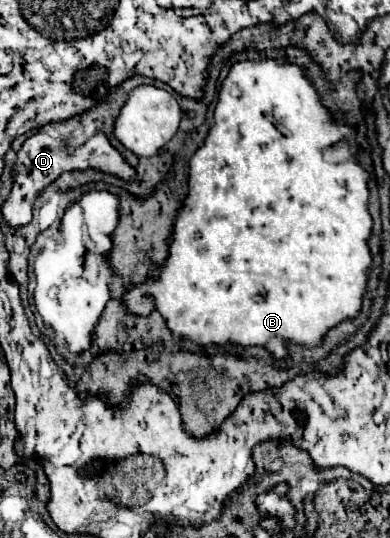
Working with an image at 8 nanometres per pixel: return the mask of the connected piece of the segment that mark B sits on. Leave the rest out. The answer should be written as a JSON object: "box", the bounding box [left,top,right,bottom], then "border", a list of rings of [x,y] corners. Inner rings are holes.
{"box":[123,60,373,358],"border":[[[261,60],[261,62],[239,62],[239,64],[235,64],[235,66],[233,66],[233,68],[231,68],[231,70],[229,70],[229,76],[227,76],[227,80],[225,80],[225,82],[223,82],[223,90],[221,90],[221,94],[219,94],[219,102],[217,102],[217,108],[215,108],[215,124],[213,124],[213,126],[211,126],[211,130],[209,130],[209,136],[207,136],[207,140],[205,140],[205,144],[203,144],[203,148],[199,148],[199,150],[197,150],[197,152],[195,152],[195,154],[193,154],[193,158],[191,158],[191,162],[189,162],[189,186],[191,186],[191,192],[189,192],[189,196],[187,196],[187,200],[185,200],[185,204],[183,204],[183,208],[181,208],[181,212],[179,212],[179,218],[177,218],[177,224],[175,224],[175,232],[173,232],[173,236],[171,236],[171,250],[169,250],[169,260],[167,260],[167,262],[165,262],[165,266],[163,266],[163,274],[161,274],[161,280],[159,280],[159,282],[147,282],[147,284],[139,284],[139,286],[135,286],[135,288],[133,288],[133,290],[131,290],[131,292],[129,292],[129,294],[125,294],[125,296],[123,296],[123,302],[125,302],[125,304],[127,304],[127,306],[129,306],[129,310],[131,310],[131,312],[133,312],[133,314],[141,314],[141,316],[147,316],[147,314],[149,314],[149,312],[151,312],[151,310],[153,310],[153,308],[157,308],[157,310],[159,310],[159,312],[161,312],[161,314],[163,314],[163,316],[165,316],[165,318],[167,318],[167,326],[169,326],[169,328],[171,328],[171,330],[173,330],[173,332],[175,332],[175,334],[179,334],[179,336],[185,336],[185,338],[193,338],[193,340],[195,340],[195,342],[199,342],[199,344],[201,344],[201,346],[207,346],[207,344],[225,344],[225,342],[235,342],[235,344],[241,344],[241,346],[249,346],[249,344],[265,344],[265,346],[267,346],[267,348],[269,348],[269,350],[271,350],[271,352],[273,352],[273,354],[275,354],[275,356],[277,356],[277,358],[281,358],[281,356],[283,356],[283,354],[285,354],[285,340],[291,340],[291,342],[299,342],[299,344],[305,344],[305,346],[309,346],[309,348],[313,348],[313,346],[317,346],[317,344],[319,344],[319,342],[321,342],[321,338],[323,338],[323,334],[325,334],[325,332],[327,332],[327,330],[329,330],[329,328],[331,328],[331,326],[337,326],[337,324],[339,324],[339,322],[343,322],[343,320],[349,320],[349,318],[353,318],[353,316],[355,316],[355,314],[357,314],[357,312],[359,312],[359,308],[361,308],[361,296],[363,296],[363,290],[365,290],[365,284],[367,284],[367,274],[365,274],[365,272],[367,272],[367,266],[369,266],[369,264],[371,264],[371,254],[369,254],[369,246],[367,246],[367,238],[369,238],[369,232],[371,232],[371,226],[373,226],[373,220],[371,220],[371,216],[369,216],[369,210],[367,210],[367,198],[369,198],[369,190],[367,190],[367,172],[365,172],[365,170],[363,170],[363,168],[361,168],[361,166],[357,166],[357,164],[355,164],[355,162],[353,162],[353,160],[349,160],[349,158],[347,158],[347,160],[341,160],[341,162],[339,162],[339,164],[335,164],[335,162],[329,162],[329,160],[325,160],[325,156],[322,156],[322,151],[323,151],[323,150],[324,150],[324,149],[325,149],[325,150],[333,150],[333,148],[339,148],[339,144],[343,144],[343,142],[345,142],[345,138],[347,138],[347,137],[348,137],[348,133],[349,133],[349,126],[348,126],[348,125],[346,125],[346,124],[344,124],[344,123],[337,123],[337,122],[335,122],[335,121],[334,121],[334,120],[333,120],[333,118],[332,118],[332,115],[331,115],[331,113],[330,113],[330,112],[327,112],[327,110],[325,110],[325,108],[323,108],[323,106],[321,106],[321,102],[319,102],[319,98],[317,98],[317,92],[315,92],[315,88],[313,88],[313,86],[311,86],[311,84],[309,84],[309,82],[307,82],[307,78],[305,78],[305,76],[303,76],[303,70],[301,70],[301,68],[299,68],[299,66],[297,66],[297,64],[291,64],[291,62],[289,62],[289,60],[283,60],[283,62],[275,62],[275,60]],[[235,89],[238,89],[238,90],[240,90],[240,91],[241,91],[241,95],[242,95],[242,92],[243,92],[243,94],[245,94],[245,96],[249,96],[249,98],[251,98],[251,100],[253,100],[253,102],[257,102],[257,106],[259,106],[259,108],[261,108],[261,110],[263,110],[263,112],[264,112],[264,115],[265,115],[265,116],[266,116],[266,117],[267,117],[267,118],[268,118],[268,119],[269,119],[269,115],[271,115],[271,116],[272,116],[272,117],[273,117],[273,118],[274,118],[274,120],[275,120],[275,121],[276,121],[276,122],[277,122],[277,123],[278,123],[278,124],[279,124],[279,125],[280,125],[280,126],[281,126],[281,127],[283,127],[283,128],[284,128],[284,129],[285,129],[285,130],[286,130],[286,134],[285,134],[285,135],[284,135],[284,136],[283,136],[283,134],[281,134],[281,132],[279,132],[279,130],[277,130],[277,128],[275,128],[275,126],[273,126],[273,124],[271,124],[271,122],[269,122],[269,120],[267,120],[267,118],[265,118],[265,116],[263,116],[263,112],[261,112],[261,110],[257,110],[257,106],[255,106],[255,104],[253,104],[253,102],[249,102],[249,100],[243,100],[243,98],[235,98],[235,96],[233,96],[233,90],[235,90]]]}

